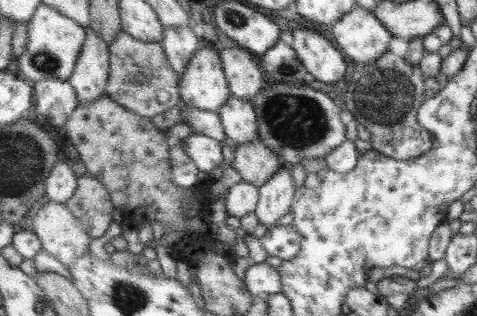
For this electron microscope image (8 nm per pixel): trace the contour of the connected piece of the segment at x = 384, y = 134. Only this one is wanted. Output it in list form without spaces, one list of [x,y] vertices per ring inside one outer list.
[[[387,50],[375,61],[363,67],[363,75],[357,77],[357,85],[355,85],[355,77],[351,77],[351,81],[347,83],[347,89],[341,93],[341,101],[345,105],[341,109],[348,111],[359,124],[366,127],[370,134],[368,141],[371,143],[371,147],[381,155],[397,160],[419,157],[431,148],[433,137],[430,132],[420,126],[415,118],[415,113],[419,105],[425,99],[433,97],[440,89],[443,89],[448,80],[449,77],[443,75],[440,71],[433,77],[423,77],[417,64],[408,63],[405,57],[395,56]]]

